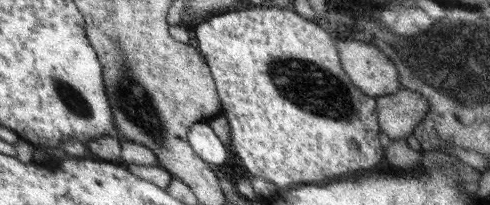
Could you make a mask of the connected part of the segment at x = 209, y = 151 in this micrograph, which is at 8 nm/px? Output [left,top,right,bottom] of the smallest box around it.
[188,121,229,169]

